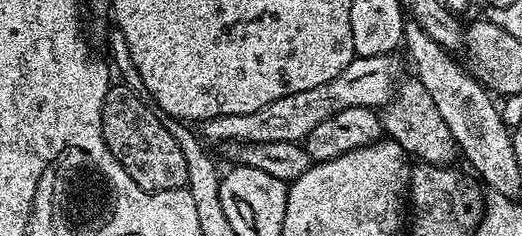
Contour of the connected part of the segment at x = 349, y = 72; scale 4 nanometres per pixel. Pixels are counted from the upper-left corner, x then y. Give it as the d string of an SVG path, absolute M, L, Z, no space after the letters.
M394 54L381 57L356 57L333 81L325 81L325 85L317 85L317 89L305 89L301 93L289 93L289 97L281 97L265 109L257 109L257 113L244 115L222 115L216 119L206 120L202 124L201 135L208 144L224 143L268 143L269 141L289 141L303 143L329 117L341 113L341 109L350 107L369 107L382 109L395 98L397 84L400 82L399 63Z

